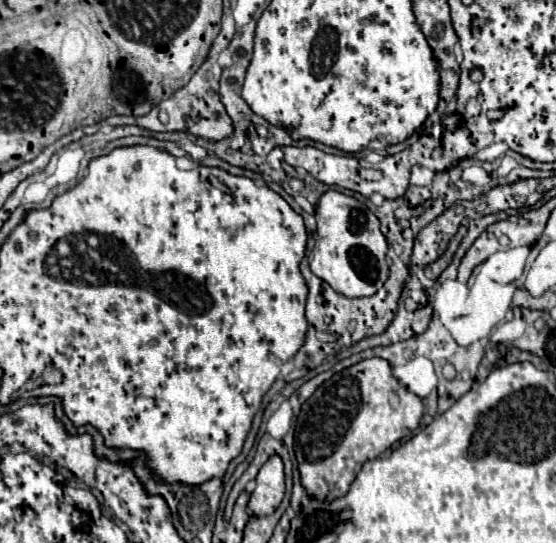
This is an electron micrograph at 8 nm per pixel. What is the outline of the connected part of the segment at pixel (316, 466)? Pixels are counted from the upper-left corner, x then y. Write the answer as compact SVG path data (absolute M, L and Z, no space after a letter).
M368 358L334 374L302 404L302 412L296 420L294 452L302 476L302 486L310 496L326 502L344 496L352 480L360 472L362 464L366 460L378 458L382 452L390 450L398 440L408 438L418 428L422 416L424 416L424 402L420 400L420 396L408 392L408 388L404 388L392 376L392 366L388 364L388 360Z

